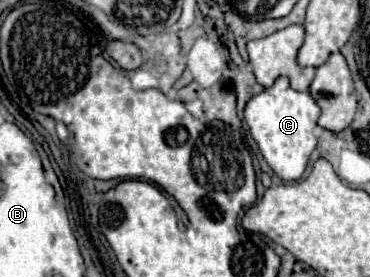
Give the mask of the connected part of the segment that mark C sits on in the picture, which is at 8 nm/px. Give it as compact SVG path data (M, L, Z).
M278 77L276 83L262 93L254 95L244 109L244 119L256 141L262 157L272 167L272 171L284 181L296 181L302 177L308 159L316 147L316 121L320 117L320 107L308 91L294 91L288 77Z

